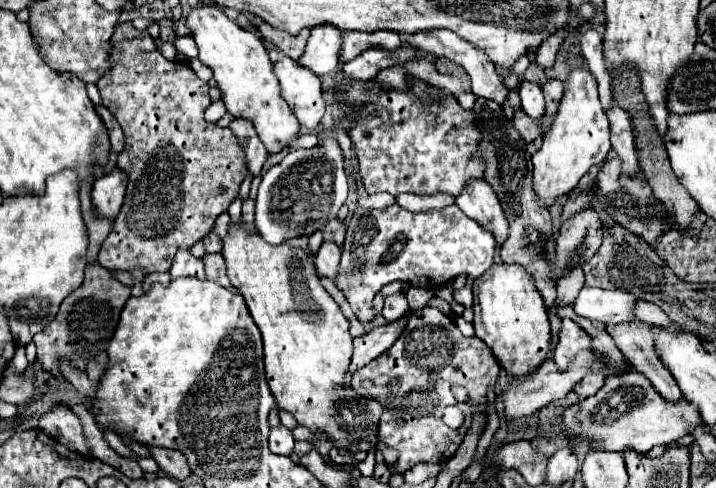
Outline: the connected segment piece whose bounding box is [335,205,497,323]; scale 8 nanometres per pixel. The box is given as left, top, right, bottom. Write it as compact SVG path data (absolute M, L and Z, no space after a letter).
M399 205L385 209L357 207L347 227L335 285L345 295L359 323L365 323L371 319L367 315L371 315L373 297L387 283L403 279L413 287L437 289L461 273L476 279L493 265L495 249L497 243L493 235L481 229L481 225L469 219L457 205L421 213L407 211Z

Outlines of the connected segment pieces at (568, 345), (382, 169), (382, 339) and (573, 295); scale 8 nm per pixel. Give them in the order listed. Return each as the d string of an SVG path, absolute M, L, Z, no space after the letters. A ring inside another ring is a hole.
M563 319L561 323L561 333L559 333L559 343L557 349L553 351L553 359L561 371L567 369L569 361L583 349L591 347L589 335L571 319Z
M405 79L405 81L407 81L407 87L409 87L407 93L403 93L403 91L395 91L393 87L381 85L381 83L377 83L377 81L349 81L349 83L345 83L345 85L337 85L337 87L335 87L337 103L345 109L345 111L341 113L341 117L351 119L351 127L349 127L347 135L351 137L351 141L353 141L353 149L355 149L357 159L359 159L359 175L361 175L361 183L363 183L363 187L365 187L365 191L367 191L369 195L379 193L379 191L387 191L387 193L391 193L391 195L399 195L399 193L437 195L437 191L439 191L439 193L449 193L449 195L457 197L457 193L461 193L461 187L465 187L469 181L483 179L483 173L485 173L485 165L481 165L481 161L477 161L477 141L481 141L481 131L477 129L475 115L473 115L471 109L463 109L463 107L459 105L459 101L457 101L451 93L447 93L445 89L441 89L441 95L443 95L443 97L439 99L439 103L431 103L431 101L427 101L429 97L425 97L425 99L421 101L415 93L411 93L411 81L409 81L409 79Z
M399 319L395 323L387 323L383 327L375 327L367 335L353 339L355 351L353 351L353 361L351 361L351 369L349 369L347 377L351 377L357 369L367 365L369 361L379 357L381 353L385 353L397 341L397 337L405 329L405 325L407 325L407 319Z
M583 261L581 265L573 265L561 281L557 281L557 303L561 305L571 305L577 299L577 293L585 285L585 275L583 275Z

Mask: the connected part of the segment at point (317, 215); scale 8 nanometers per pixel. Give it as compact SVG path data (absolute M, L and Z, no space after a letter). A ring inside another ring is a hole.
M319 135L319 145L313 149L293 149L285 155L279 165L273 165L263 173L259 195L255 201L255 229L269 245L281 245L293 237L311 237L315 231L323 229L333 217L337 217L339 207L347 199L347 175L343 169L343 153L335 135Z

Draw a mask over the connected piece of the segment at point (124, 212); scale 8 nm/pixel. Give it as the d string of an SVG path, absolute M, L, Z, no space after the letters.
M123 23L123 25L117 25L114 33L111 37L111 71L101 77L101 81L97 83L99 91L101 91L101 99L103 99L103 105L113 113L113 117L119 121L123 133L125 133L125 151L119 155L117 159L117 167L119 169L125 169L125 173L129 173L129 185L127 185L127 191L125 191L125 201L123 201L123 207L121 207L121 213L119 217L113 221L113 229L109 233L109 237L105 239L101 251L99 251L99 263L105 267L105 269L111 269L111 271L133 271L133 269L141 269L143 273L155 273L155 271L169 271L171 269L171 263L173 263L173 257L179 249L191 249L193 243L201 241L213 227L215 219L225 213L231 205L231 201L237 197L237 191L239 191L239 185L241 181L245 179L245 173L247 173L247 165L245 165L245 153L237 141L237 137L229 131L229 129L223 129L215 123L207 123L203 119L203 113L205 109L211 105L211 99L209 99L209 85L205 81L201 81L193 69L187 65L187 63L179 63L179 61L167 61L157 49L155 49L155 43L151 39L151 35L147 31L139 31L135 29L131 23Z

